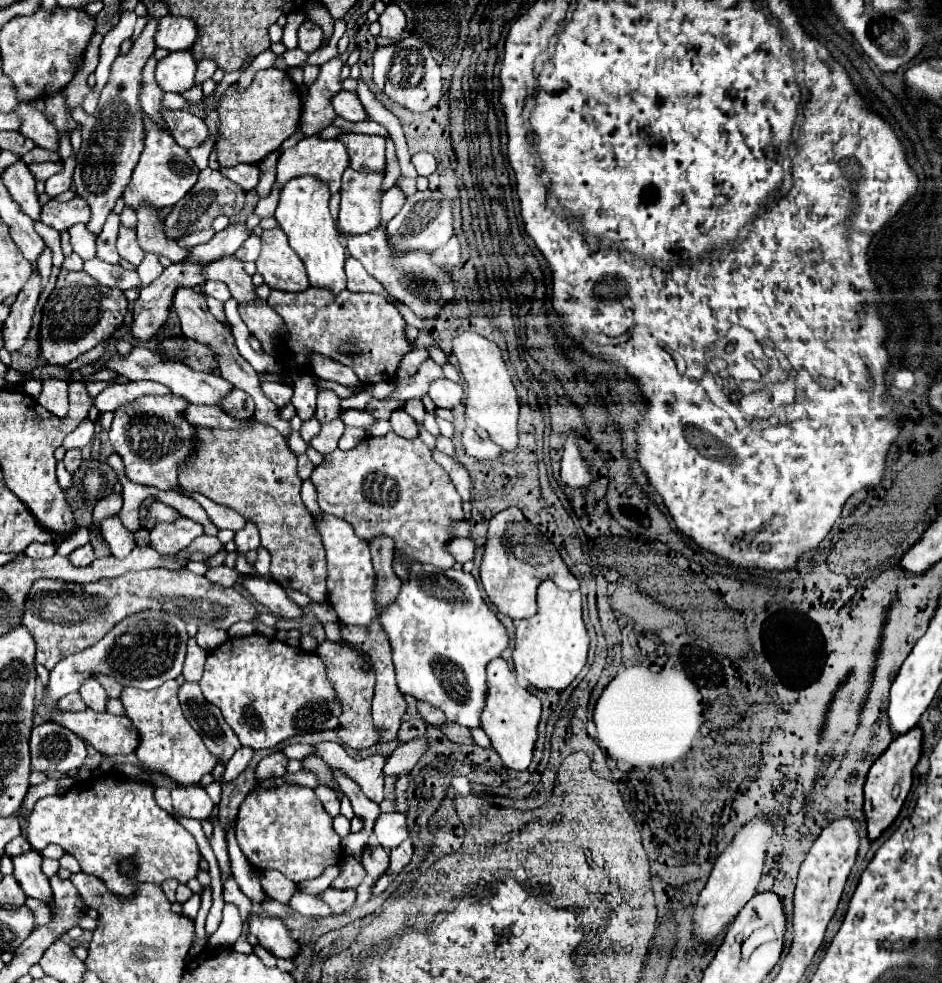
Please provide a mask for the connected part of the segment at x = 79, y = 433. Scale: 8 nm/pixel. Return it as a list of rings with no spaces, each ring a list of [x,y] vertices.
[[[84,418],[82,420],[82,424],[74,430],[74,432],[70,432],[68,436],[66,436],[66,440],[64,440],[64,448],[68,450],[68,448],[84,448],[90,440],[92,440],[92,436],[94,436],[94,422],[90,420],[90,418]]]

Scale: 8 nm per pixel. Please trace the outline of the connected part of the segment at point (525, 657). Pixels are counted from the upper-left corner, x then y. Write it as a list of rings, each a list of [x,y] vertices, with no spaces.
[[[552,580],[538,586],[538,612],[530,618],[516,620],[516,636],[512,648],[514,670],[538,690],[564,690],[578,676],[588,656],[588,632],[582,622],[580,592],[564,592]]]

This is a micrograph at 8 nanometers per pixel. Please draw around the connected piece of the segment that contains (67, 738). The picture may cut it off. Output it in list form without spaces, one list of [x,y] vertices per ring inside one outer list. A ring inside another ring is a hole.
[[[42,722],[30,736],[32,770],[70,772],[78,770],[86,758],[84,742],[68,728],[56,722]]]

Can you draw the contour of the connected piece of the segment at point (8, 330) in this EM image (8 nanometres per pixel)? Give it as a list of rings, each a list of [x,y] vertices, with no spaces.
[[[34,268],[26,286],[18,292],[14,304],[10,306],[10,316],[4,322],[4,348],[8,352],[18,350],[28,336],[32,324],[32,312],[40,294],[40,284],[42,284],[40,270]]]

